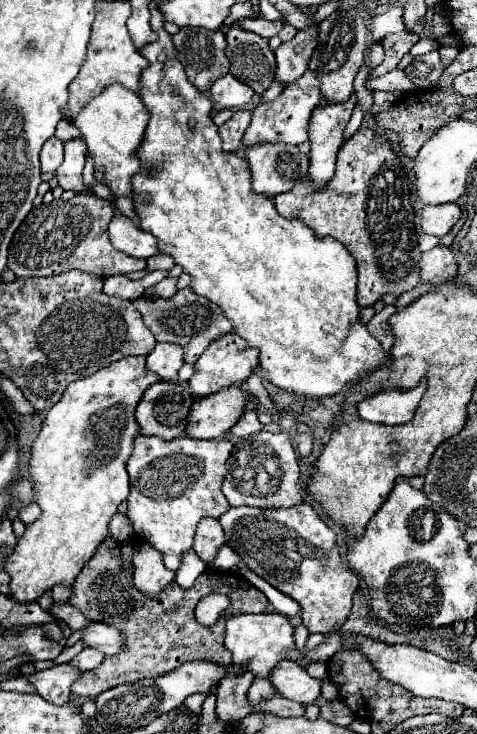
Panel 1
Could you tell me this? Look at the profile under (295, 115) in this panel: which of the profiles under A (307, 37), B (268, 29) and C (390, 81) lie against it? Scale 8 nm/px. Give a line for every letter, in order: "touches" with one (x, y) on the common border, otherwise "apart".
A: touches (296, 79)
B: apart
C: apart

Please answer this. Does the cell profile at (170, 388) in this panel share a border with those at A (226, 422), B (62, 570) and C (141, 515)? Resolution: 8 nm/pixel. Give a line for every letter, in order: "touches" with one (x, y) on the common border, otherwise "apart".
A: touches (187, 416)
B: touches (138, 403)
C: touches (160, 436)

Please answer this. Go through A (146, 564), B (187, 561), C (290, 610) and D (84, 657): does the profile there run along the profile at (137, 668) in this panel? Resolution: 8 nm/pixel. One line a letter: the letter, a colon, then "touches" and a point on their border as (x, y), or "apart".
A: touches (142, 591)
B: touches (193, 582)
C: touches (254, 586)
D: touches (95, 666)

